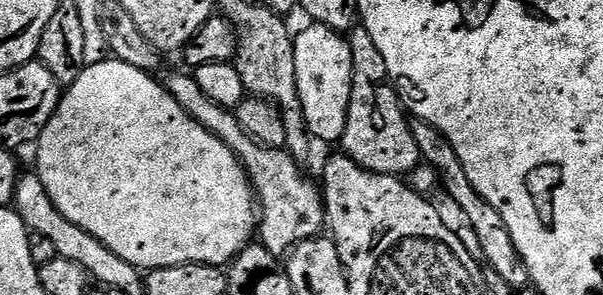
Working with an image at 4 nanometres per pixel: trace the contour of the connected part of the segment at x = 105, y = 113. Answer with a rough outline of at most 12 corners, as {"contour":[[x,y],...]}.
{"contour":[[83,68],[38,136],[56,210],[139,269],[226,266],[244,165],[161,79]]}

